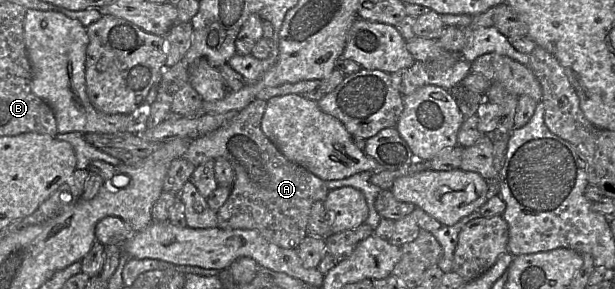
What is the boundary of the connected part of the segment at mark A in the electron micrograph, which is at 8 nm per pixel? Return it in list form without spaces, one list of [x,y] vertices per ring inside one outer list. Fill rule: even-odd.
[[[255,99],[229,122],[216,131],[192,141],[183,158],[199,166],[209,160],[225,158],[235,171],[235,181],[230,196],[217,211],[218,227],[223,229],[251,229],[258,231],[269,242],[279,247],[294,249],[307,236],[307,224],[311,207],[316,201],[325,200],[328,192],[326,181],[306,168],[285,158],[261,129],[261,121],[267,101]]]

